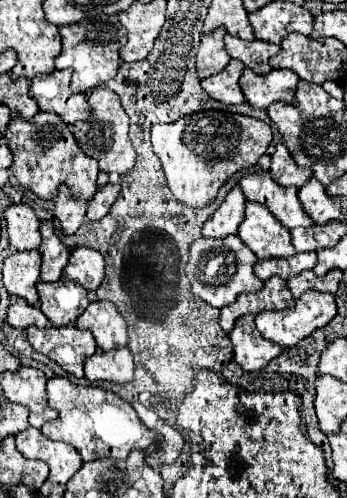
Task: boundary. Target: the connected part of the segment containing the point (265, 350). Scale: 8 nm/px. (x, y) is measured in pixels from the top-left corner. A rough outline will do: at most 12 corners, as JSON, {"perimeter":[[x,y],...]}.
{"perimeter":[[253,315],[229,333],[235,361],[245,371],[265,369],[283,351],[261,337]]}

